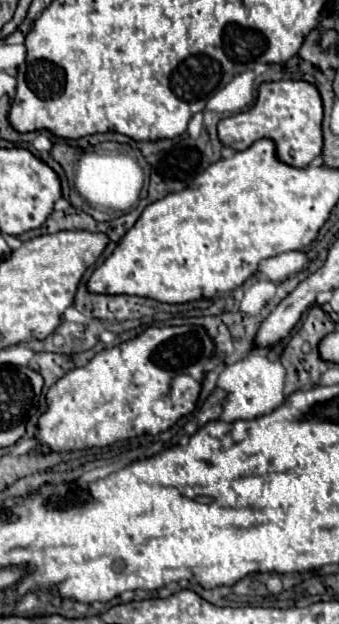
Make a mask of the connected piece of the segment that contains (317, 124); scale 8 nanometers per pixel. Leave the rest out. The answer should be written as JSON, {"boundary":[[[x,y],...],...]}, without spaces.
{"boundary":[[[279,80],[263,82],[259,86],[257,104],[245,112],[223,118],[217,126],[219,138],[225,146],[235,150],[247,150],[261,138],[271,138],[277,144],[277,156],[281,162],[305,168],[323,152],[323,106],[315,84],[303,80]]]}

